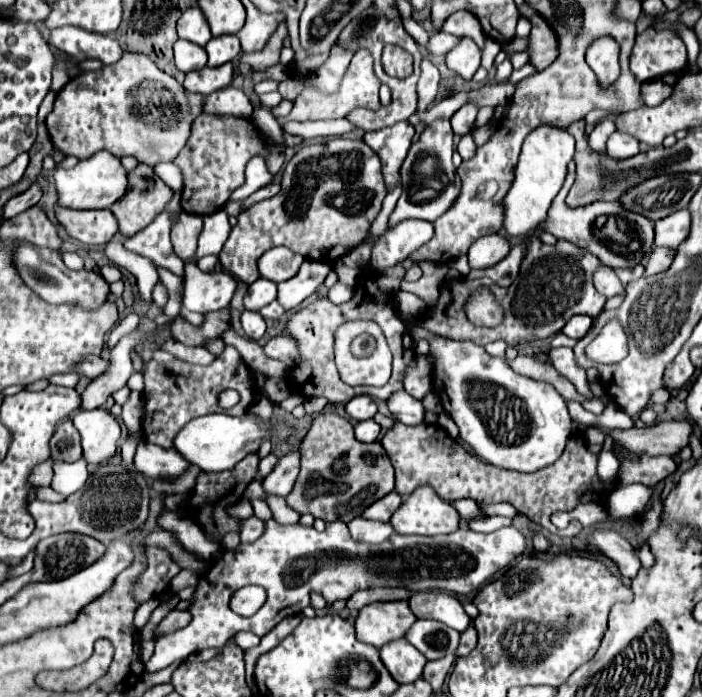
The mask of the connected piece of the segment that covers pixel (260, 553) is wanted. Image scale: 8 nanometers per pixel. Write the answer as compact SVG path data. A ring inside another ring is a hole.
M275 519L265 521L263 535L253 543L241 543L235 549L223 551L223 555L209 563L209 569L201 575L199 585L193 593L193 601L187 607L191 613L191 623L167 637L159 637L155 645L153 657L145 663L145 671L153 673L159 669L165 669L167 665L175 661L185 661L191 653L197 653L201 649L217 647L219 653L223 651L227 639L231 639L239 631L251 631L263 637L269 633L277 623L281 623L285 617L291 617L295 613L301 613L305 607L311 605L311 593L319 593L325 597L327 605L333 605L335 601L343 599L347 601L355 591L359 589L371 589L371 587L405 587L411 591L449 591L457 595L469 595L473 591L479 591L495 573L501 569L507 569L509 563L523 555L527 549L527 539L515 529L515 527L503 527L493 533L475 533L471 529L457 529L449 535L435 535L435 537L421 537L421 535L397 535L393 533L389 541L383 545L367 545L353 541L349 535L349 529L343 521L329 523L323 533L315 531L307 525L279 525ZM249 583L257 583L265 587L267 601L265 605L253 615L253 617L241 617L233 613L227 607L229 597L239 587L245 587Z

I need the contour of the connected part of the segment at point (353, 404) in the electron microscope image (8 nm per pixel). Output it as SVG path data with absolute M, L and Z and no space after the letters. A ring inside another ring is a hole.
M357 395L345 405L345 411L351 419L365 421L365 419L371 419L377 413L377 405L369 395Z

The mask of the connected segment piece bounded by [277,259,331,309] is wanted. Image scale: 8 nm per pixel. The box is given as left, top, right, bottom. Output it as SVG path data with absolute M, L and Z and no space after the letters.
M303 261L299 273L285 283L279 283L279 295L277 299L285 309L293 309L299 303L303 303L309 295L317 291L319 285L323 285L327 273L331 271L329 263L323 261Z

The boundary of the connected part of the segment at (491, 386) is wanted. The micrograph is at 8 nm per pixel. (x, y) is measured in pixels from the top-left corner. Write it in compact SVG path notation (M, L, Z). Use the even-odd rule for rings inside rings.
M413 331L413 337L429 339L431 351L435 353L433 391L439 397L443 409L457 423L461 441L465 441L477 457L481 457L483 461L495 467L511 469L519 473L533 473L537 469L555 463L561 457L565 443L571 435L571 417L565 399L555 391L553 385L515 373L505 363L503 357L491 357L485 353L483 347L477 347L471 341L453 341L453 339L429 335L425 331Z

